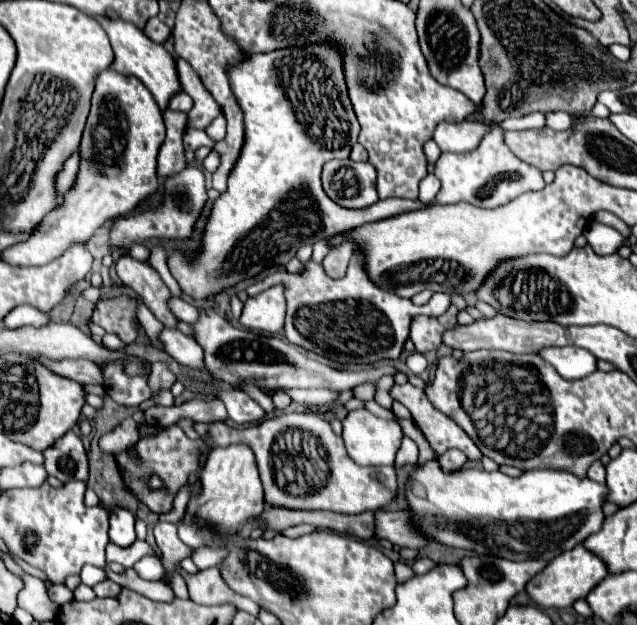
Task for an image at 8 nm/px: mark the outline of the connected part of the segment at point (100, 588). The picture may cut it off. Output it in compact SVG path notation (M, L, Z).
M103 580L93 590L95 590L97 596L117 596L121 592L121 586L115 584L113 580Z

